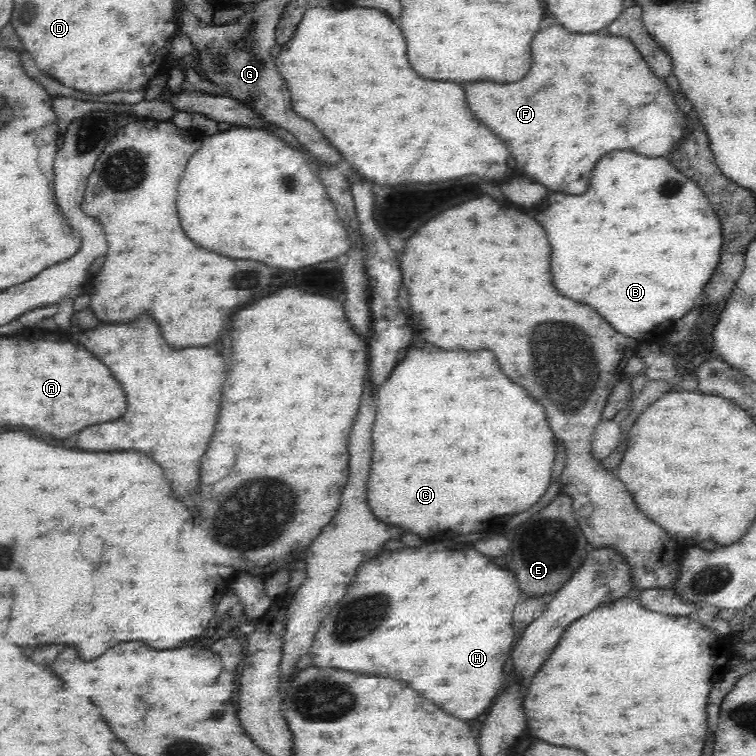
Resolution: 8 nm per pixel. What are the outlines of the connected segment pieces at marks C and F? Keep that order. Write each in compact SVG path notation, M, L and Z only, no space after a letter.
M422 344L420 348L410 346L408 356L394 368L390 378L386 380L386 386L382 386L378 404L380 406L378 406L374 434L372 434L372 440L374 440L374 458L372 460L374 462L372 462L370 480L368 480L368 502L370 502L370 510L374 514L378 514L378 518L382 518L384 522L402 526L404 530L420 534L420 536L438 534L438 538L444 538L448 534L470 534L470 532L482 528L480 522L506 514L504 506L508 506L510 500L512 500L512 510L516 514L530 510L536 502L540 502L540 498L544 496L544 492L550 485L556 454L554 445L556 438L546 420L546 410L534 396L530 396L530 392L526 392L522 386L512 382L500 370L500 364L498 364L494 352L490 352L490 350L470 352L470 350L462 350L462 348L460 350L438 350L438 348L426 346L426 344Z
M562 26L546 28L532 40L532 68L526 78L512 84L466 82L462 88L472 114L508 146L520 172L532 182L540 182L548 190L562 194L586 192L590 168L600 154L630 150L654 158L666 154L678 142L656 138L680 138L682 134L684 118L674 106L666 84L654 78L630 42L605 33L566 34Z

